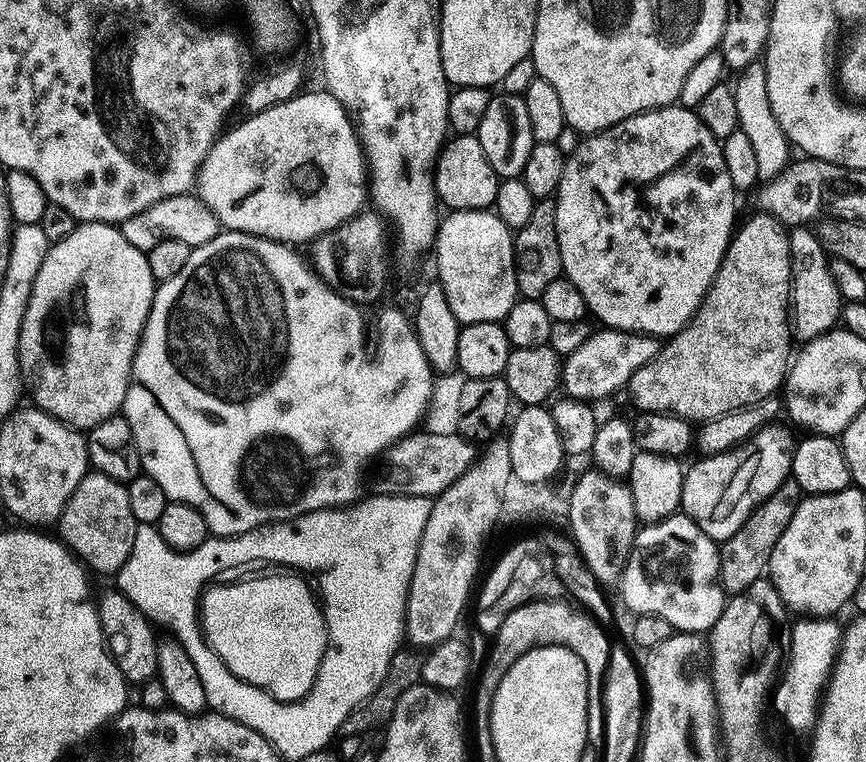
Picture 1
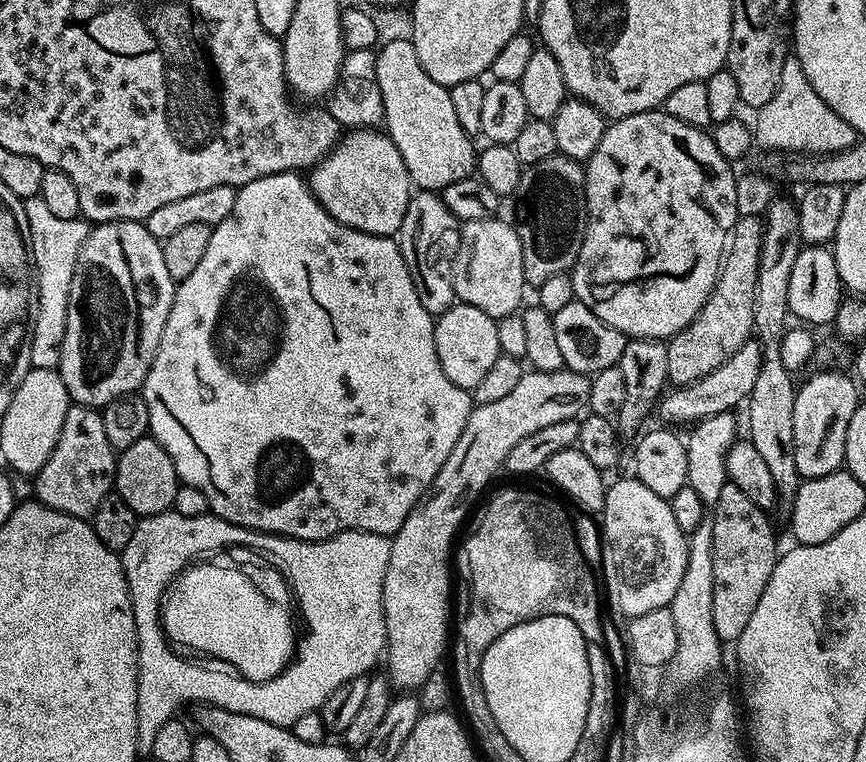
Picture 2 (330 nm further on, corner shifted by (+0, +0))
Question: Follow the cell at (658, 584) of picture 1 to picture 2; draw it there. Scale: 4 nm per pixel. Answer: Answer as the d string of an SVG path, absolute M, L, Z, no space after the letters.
M629 478L629 480L616 480L607 485L605 494L604 494L604 510L602 513L602 519L604 519L604 524L602 520L602 527L600 528L600 541L602 542L602 573L604 572L604 582L602 578L602 584L605 588L608 587L608 600L613 604L614 607L617 608L618 611L624 615L624 618L631 618L633 616L637 616L638 614L646 614L650 610L658 610L659 608L667 608L671 605L672 599L674 598L674 593L678 591L678 585L682 582L682 573L686 571L686 558L688 557L688 537L686 533L682 531L682 529L678 526L678 522L674 522L674 510L672 509L671 503L667 500L663 500L658 494L654 494L654 490L649 490L647 486L641 480L635 478Z

